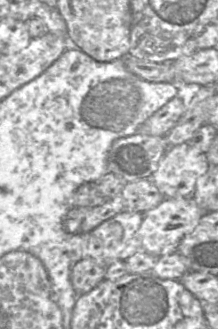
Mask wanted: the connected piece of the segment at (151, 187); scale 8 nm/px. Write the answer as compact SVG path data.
M150 178L127 183L120 194L124 211L144 213L159 205L165 197Z

